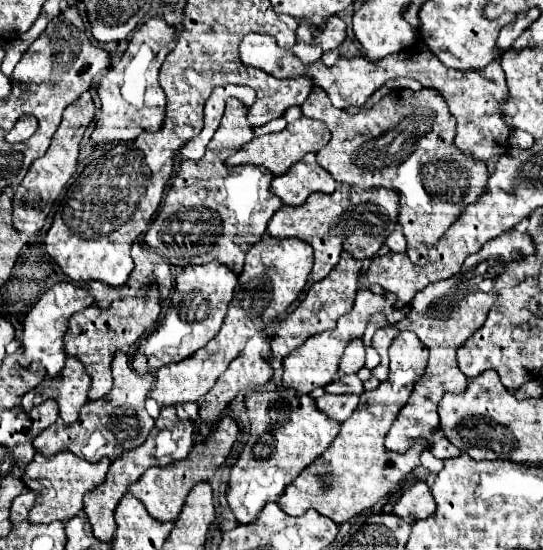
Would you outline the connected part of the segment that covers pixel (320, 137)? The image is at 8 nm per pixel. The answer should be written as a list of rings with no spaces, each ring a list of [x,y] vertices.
[[[299,118],[291,124],[287,124],[285,130],[277,132],[277,134],[267,134],[267,136],[259,136],[253,138],[249,144],[245,144],[239,152],[235,152],[233,156],[229,156],[225,160],[225,166],[239,166],[239,164],[253,164],[253,166],[265,166],[269,172],[273,172],[275,176],[285,174],[295,162],[299,162],[305,154],[309,152],[317,152],[321,150],[327,142],[331,140],[329,128],[323,122],[311,120],[311,118]]]

